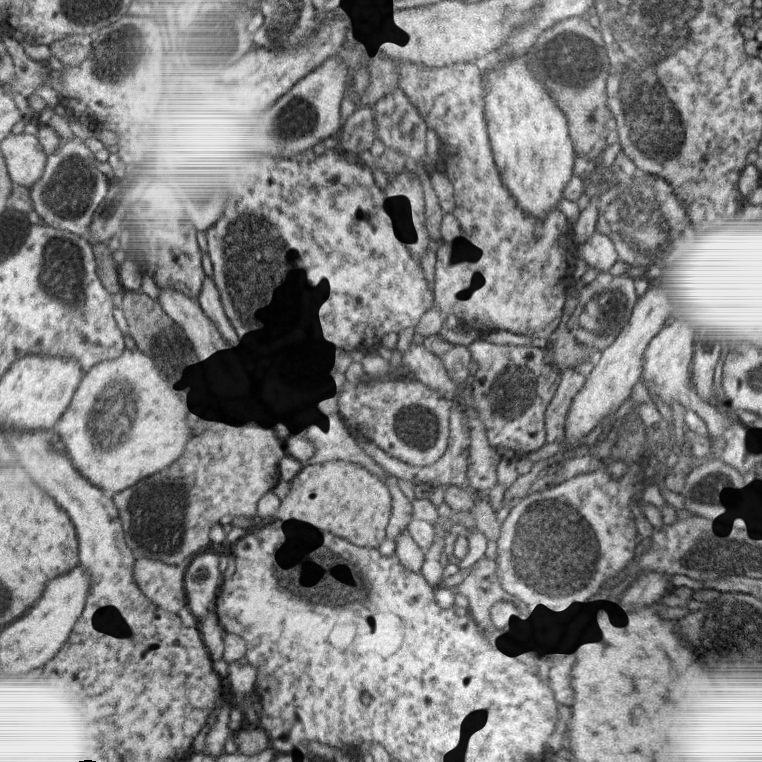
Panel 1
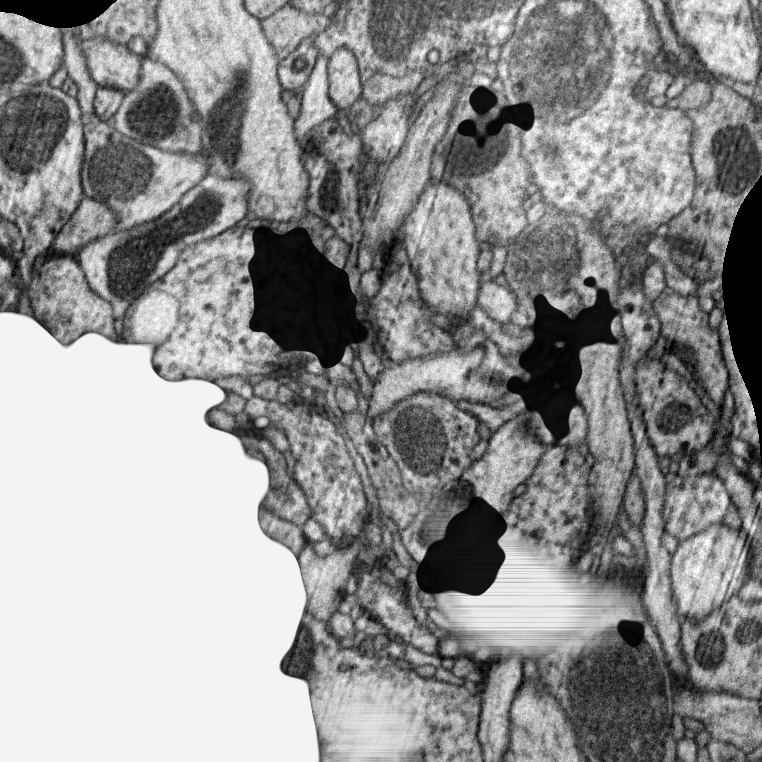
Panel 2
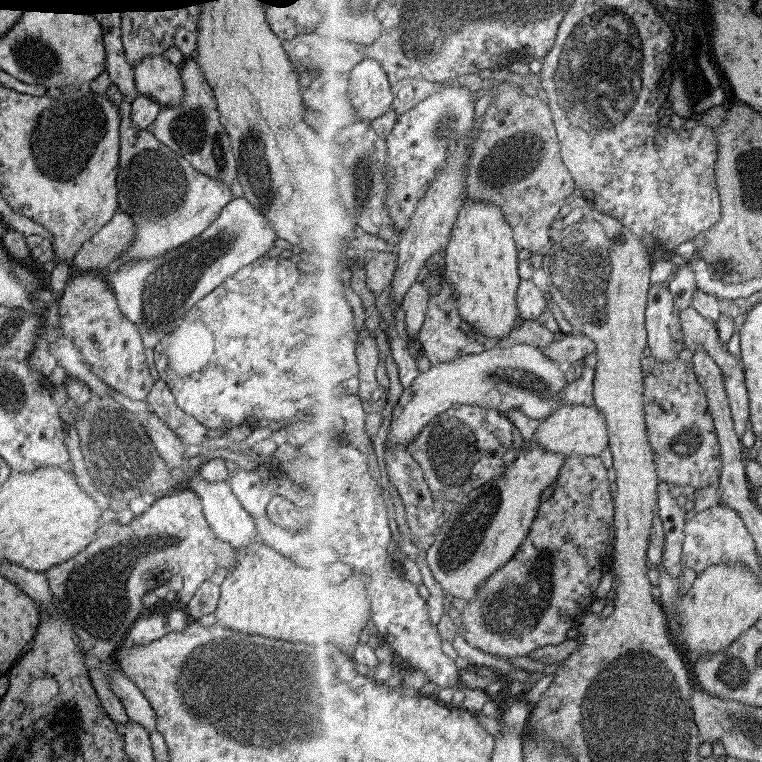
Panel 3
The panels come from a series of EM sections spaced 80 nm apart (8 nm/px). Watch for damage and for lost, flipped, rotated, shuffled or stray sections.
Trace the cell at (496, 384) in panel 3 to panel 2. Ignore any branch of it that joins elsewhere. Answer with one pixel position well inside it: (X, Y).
(484, 376)

